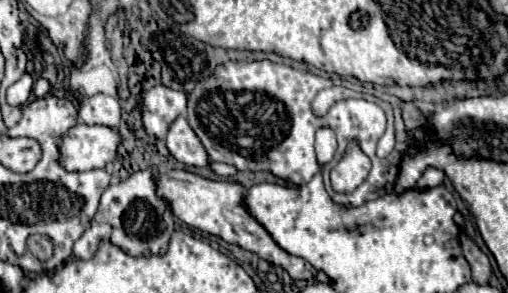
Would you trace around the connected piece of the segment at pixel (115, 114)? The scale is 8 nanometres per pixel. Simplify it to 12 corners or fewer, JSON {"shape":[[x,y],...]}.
{"shape":[[97,93],[79,101],[79,117],[87,125],[117,127],[121,107],[115,97]]}

